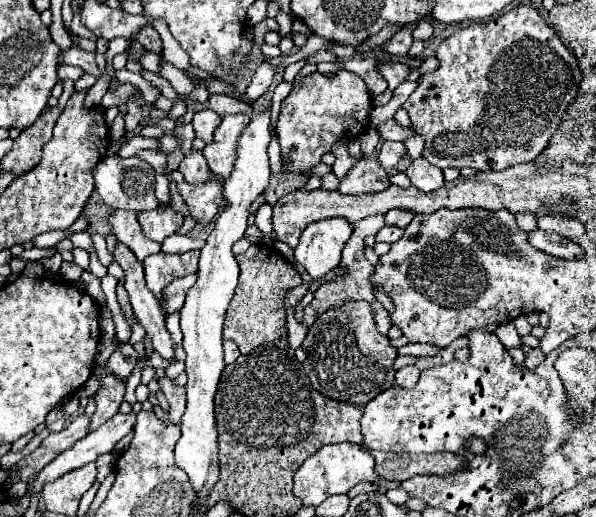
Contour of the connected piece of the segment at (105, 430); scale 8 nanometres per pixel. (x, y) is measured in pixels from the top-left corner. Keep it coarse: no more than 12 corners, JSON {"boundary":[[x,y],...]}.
{"boundary":[[118,413],[36,477],[34,491],[78,469],[114,445],[136,425],[136,413]]}

